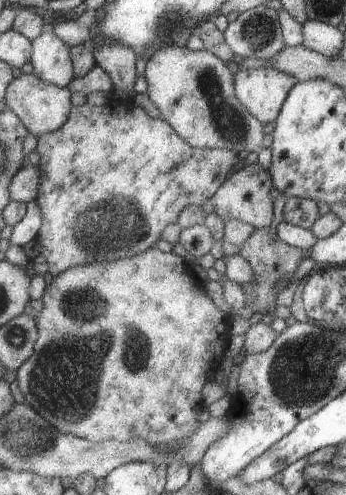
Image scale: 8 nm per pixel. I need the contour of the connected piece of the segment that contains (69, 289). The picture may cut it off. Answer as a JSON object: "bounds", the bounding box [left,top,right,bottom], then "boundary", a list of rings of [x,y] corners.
{"bounds":[16,248,231,443],"boundary":[[[153,248],[141,255],[129,259],[113,261],[105,267],[105,263],[76,266],[59,277],[54,277],[42,296],[44,306],[35,319],[40,328],[40,339],[36,342],[36,351],[19,370],[16,381],[20,387],[25,403],[44,416],[55,428],[64,433],[73,433],[93,442],[117,440],[147,439],[149,443],[177,443],[189,435],[193,435],[201,427],[201,411],[204,407],[203,389],[205,385],[217,376],[221,361],[228,353],[231,341],[231,324],[224,310],[215,303],[208,288],[196,279],[192,265],[186,263],[177,253],[165,253]]]}

